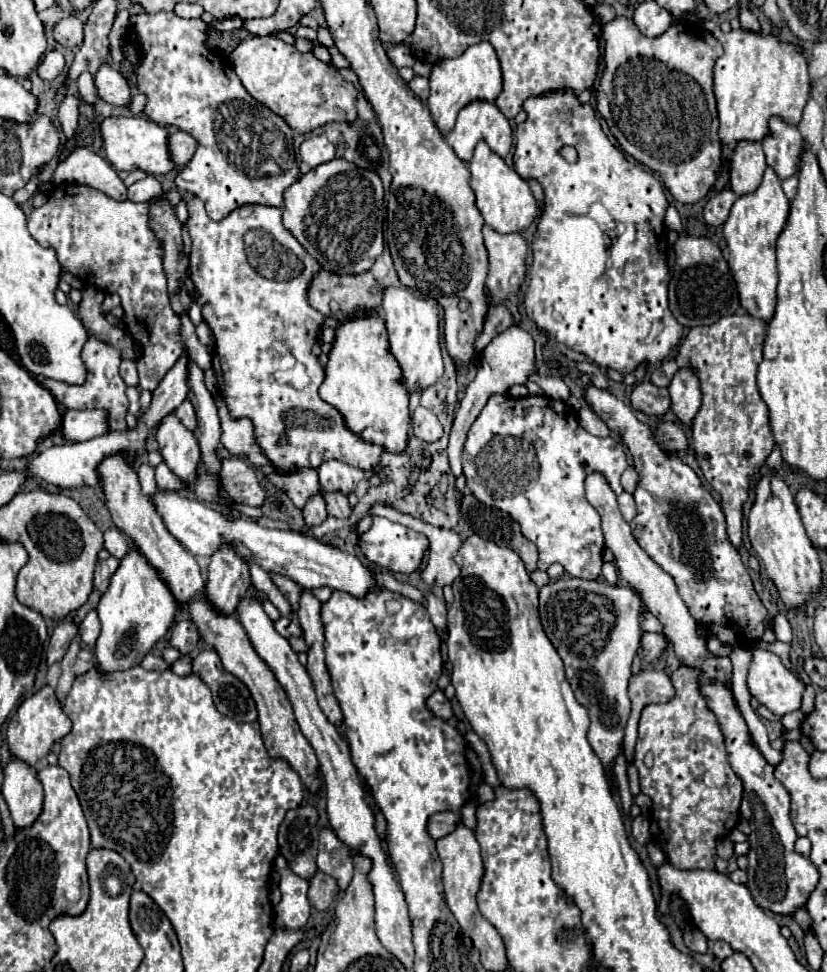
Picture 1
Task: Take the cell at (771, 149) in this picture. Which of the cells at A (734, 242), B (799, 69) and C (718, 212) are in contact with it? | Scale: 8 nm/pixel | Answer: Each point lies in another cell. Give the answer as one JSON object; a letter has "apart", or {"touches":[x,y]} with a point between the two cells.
{"A":{"touches":[775,171]},"B":{"touches":[781,119]},"C":"apart"}

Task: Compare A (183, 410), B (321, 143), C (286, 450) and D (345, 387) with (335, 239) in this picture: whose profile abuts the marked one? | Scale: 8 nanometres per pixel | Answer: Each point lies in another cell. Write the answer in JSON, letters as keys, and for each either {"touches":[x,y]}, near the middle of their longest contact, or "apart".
{"A":"apart","B":{"touches":[324,163]},"C":{"touches":[297,240]},"D":"apart"}

